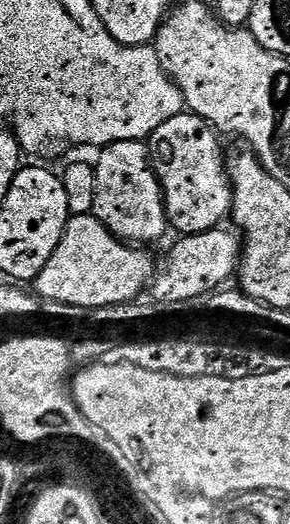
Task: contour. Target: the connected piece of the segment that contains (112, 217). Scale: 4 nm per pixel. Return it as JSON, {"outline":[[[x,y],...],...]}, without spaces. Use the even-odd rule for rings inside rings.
{"outline":[[[115,141],[102,150],[99,161],[94,162],[97,175],[97,199],[94,216],[110,233],[127,243],[155,241],[163,232],[168,232],[167,210],[163,208],[163,189],[151,167],[151,158],[143,141]]]}

